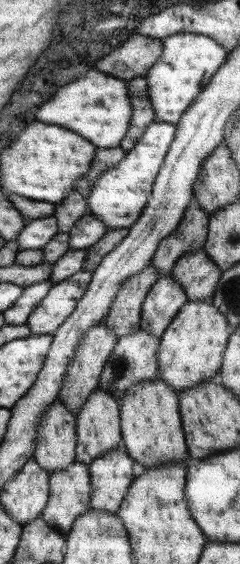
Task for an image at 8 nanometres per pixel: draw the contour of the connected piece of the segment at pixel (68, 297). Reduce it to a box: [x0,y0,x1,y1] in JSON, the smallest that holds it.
[24,270,91,336]

